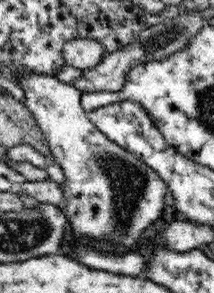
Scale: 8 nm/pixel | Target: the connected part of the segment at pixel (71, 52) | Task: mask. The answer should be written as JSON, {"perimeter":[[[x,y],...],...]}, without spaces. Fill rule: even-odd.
{"perimeter":[[[76,39],[66,43],[63,59],[66,65],[83,71],[97,66],[107,53],[95,39]]]}

